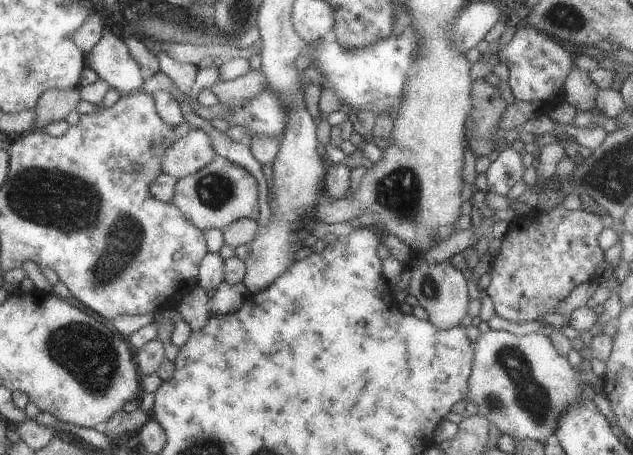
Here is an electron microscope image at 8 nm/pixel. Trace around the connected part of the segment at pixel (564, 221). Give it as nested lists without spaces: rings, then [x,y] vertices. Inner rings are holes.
[[[561,204],[551,208],[549,211],[530,209],[527,213],[517,213],[510,222],[500,251],[493,259],[491,282],[487,293],[492,299],[495,313],[500,318],[510,322],[530,322],[538,320],[553,312],[558,305],[566,298],[573,288],[579,284],[592,281],[598,264],[603,261],[603,250],[598,245],[598,237],[605,224],[601,214],[594,214],[588,211],[571,211]]]

